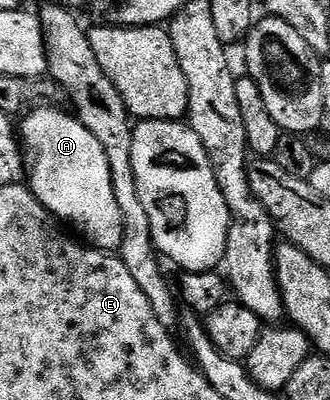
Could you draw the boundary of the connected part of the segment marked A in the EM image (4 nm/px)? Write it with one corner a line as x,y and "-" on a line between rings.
38,105
21,120
20,138
26,152
28,186
55,219
74,223
73,230
79,236
86,235
82,237
89,246
117,252
124,237
124,217
112,189
112,169
108,167
106,150
88,133
77,114
60,108

